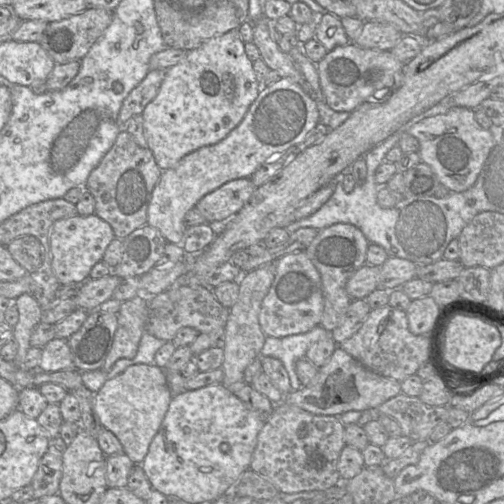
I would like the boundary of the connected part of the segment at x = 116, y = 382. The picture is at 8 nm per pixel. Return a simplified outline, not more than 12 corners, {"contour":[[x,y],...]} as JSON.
{"contour":[[135,364],[95,394],[102,426],[140,465],[172,397],[163,368]]}

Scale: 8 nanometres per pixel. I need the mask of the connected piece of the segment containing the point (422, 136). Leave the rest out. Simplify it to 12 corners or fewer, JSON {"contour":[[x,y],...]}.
{"contour":[[452,107],[406,133],[452,192],[474,185],[498,143],[474,109]]}

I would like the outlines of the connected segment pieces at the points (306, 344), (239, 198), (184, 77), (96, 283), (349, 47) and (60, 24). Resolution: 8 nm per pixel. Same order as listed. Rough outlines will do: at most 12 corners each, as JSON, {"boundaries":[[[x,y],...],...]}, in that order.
{"boundaries":[[[320,325],[302,334],[266,336],[260,356],[279,359],[291,390],[302,388],[296,362],[331,332]],[[234,179],[195,207],[208,222],[235,217],[256,188]],[[239,29],[189,50],[142,112],[162,171],[263,89]],[[113,273],[87,279],[74,297],[77,309],[98,309],[121,280]],[[352,41],[316,64],[324,100],[352,112],[399,86],[404,63]],[[88,7],[49,23],[39,43],[55,64],[80,61],[112,18]]]}

